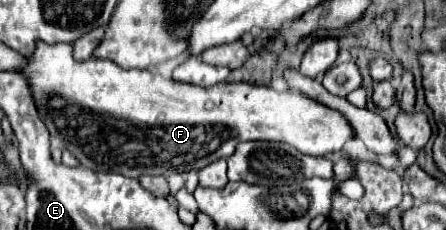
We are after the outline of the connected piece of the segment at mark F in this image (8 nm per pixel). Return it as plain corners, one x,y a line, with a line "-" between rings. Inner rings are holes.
40,43
36,53
34,53
34,57
28,59
26,67
20,73
26,77
26,81
32,87
32,95
34,95
40,119
44,121
46,129
50,131
50,135
54,139
60,139
64,143
64,147
76,155
76,159
80,161
82,167
88,167
92,171
102,171
102,173
120,173
124,177
136,177
138,179
144,173
148,173
148,175
164,175
166,177
170,173
198,171
198,169
204,169
206,165
210,165
212,161
230,157
236,151
236,145
244,143
244,141
280,141
280,143
294,145
296,149
300,149
306,155
328,155
328,153
340,151
342,145
346,143
346,139
352,137
352,127
342,117
342,113
338,113
334,109
328,109
328,107
320,105
318,101
314,101
310,97
304,97
302,93
292,93
292,91
280,91
278,93
272,87
258,87
258,85
244,85
244,83
236,83
236,85
218,83
218,85
212,85
208,89
200,87
200,85
178,83
178,81
172,79
172,71
178,66
178,62
184,62
185,60
186,56
183,55
181,58
176,57
148,69
130,69
130,71
126,71
126,69
120,69
118,65
114,65
108,59
106,61
102,61
102,59
88,59
84,63
78,63
72,57
72,47
70,45
46,45
46,43

